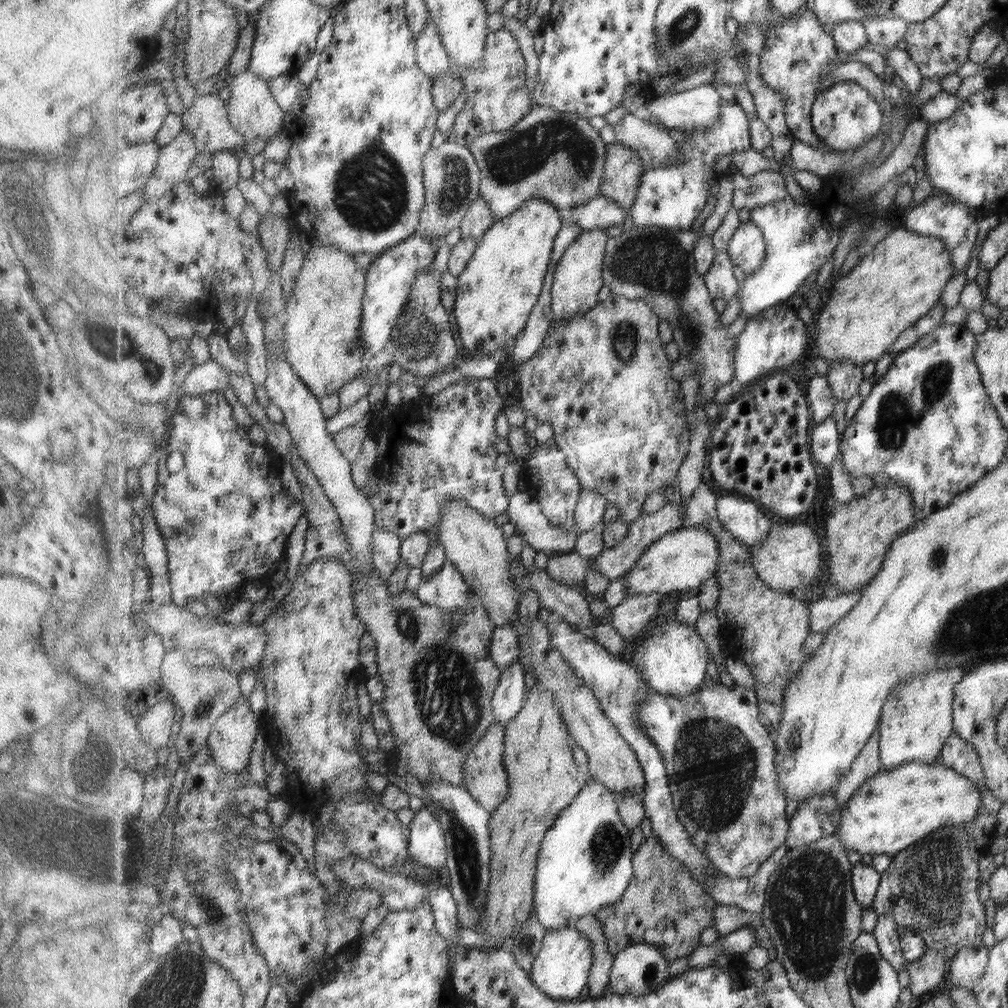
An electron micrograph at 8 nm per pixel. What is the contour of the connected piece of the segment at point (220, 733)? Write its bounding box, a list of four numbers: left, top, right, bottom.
[207,696,261,773]

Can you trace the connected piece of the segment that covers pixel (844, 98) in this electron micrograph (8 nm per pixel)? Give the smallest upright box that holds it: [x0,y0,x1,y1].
[811,80,885,152]

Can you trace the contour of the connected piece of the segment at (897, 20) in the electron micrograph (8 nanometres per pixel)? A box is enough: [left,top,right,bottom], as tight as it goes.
[863,16,910,48]

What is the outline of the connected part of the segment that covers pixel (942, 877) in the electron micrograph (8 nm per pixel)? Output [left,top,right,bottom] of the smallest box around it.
[872,733,1004,951]

